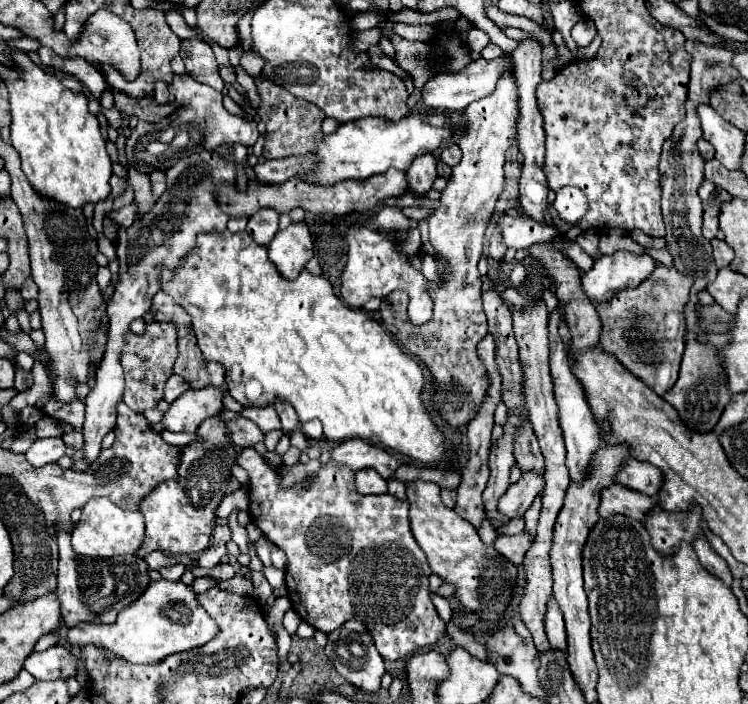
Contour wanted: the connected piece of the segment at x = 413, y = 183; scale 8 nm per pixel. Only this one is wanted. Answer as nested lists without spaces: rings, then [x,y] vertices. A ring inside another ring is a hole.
[[[430,153],[416,157],[414,163],[410,165],[410,169],[406,171],[406,179],[408,179],[408,189],[420,197],[426,197],[426,193],[432,189],[432,183],[436,179],[436,157],[432,157]]]

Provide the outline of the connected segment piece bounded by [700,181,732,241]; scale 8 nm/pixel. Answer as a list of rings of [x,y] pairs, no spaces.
[[[708,181],[700,185],[700,197],[704,203],[704,227],[702,233],[708,241],[712,241],[718,233],[718,215],[720,215],[720,205],[724,201],[730,201],[732,195]]]

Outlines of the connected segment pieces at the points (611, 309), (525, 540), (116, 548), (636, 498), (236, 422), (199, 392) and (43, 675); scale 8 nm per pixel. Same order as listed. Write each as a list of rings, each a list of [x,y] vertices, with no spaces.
[[[658,263],[652,275],[638,287],[624,289],[606,303],[592,301],[596,311],[600,311],[602,349],[614,353],[630,373],[642,379],[658,395],[664,395],[678,379],[686,335],[684,305],[688,303],[690,287],[690,275],[680,275],[674,267]]]
[[[520,533],[520,535],[512,535],[512,537],[510,535],[498,537],[496,543],[494,543],[494,549],[500,555],[504,555],[508,561],[512,561],[514,565],[520,565],[524,555],[526,555],[526,551],[530,549],[530,545],[532,545],[530,535],[528,533]]]
[[[106,497],[88,501],[88,505],[82,509],[80,521],[74,525],[72,531],[72,547],[78,555],[92,557],[92,559],[104,559],[114,555],[128,555],[136,553],[144,539],[144,517],[140,511],[126,511],[116,507]]]
[[[610,485],[602,491],[602,503],[598,513],[602,517],[610,517],[612,513],[620,513],[626,517],[634,517],[644,521],[644,517],[656,507],[656,497],[646,497],[632,489],[624,489],[622,485]]]
[[[234,417],[226,423],[228,427],[228,439],[238,447],[252,447],[258,441],[264,441],[264,433],[248,419]]]
[[[212,385],[204,389],[188,389],[170,405],[170,409],[164,413],[162,423],[168,431],[194,433],[204,419],[214,417],[224,409],[224,395],[224,389],[216,389]]]
[[[54,645],[42,653],[32,653],[24,669],[36,679],[68,679],[76,675],[76,657],[62,645]]]

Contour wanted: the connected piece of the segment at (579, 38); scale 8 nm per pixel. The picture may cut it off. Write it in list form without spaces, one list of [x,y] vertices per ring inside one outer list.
[[[580,19],[572,29],[572,39],[576,41],[578,47],[590,45],[594,37],[596,37],[596,25],[592,25],[590,19]]]

